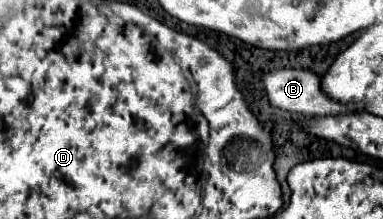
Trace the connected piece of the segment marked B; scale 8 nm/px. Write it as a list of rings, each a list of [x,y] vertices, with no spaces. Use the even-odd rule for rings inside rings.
[[[275,69],[261,75],[261,89],[267,93],[269,103],[277,109],[305,115],[333,115],[333,113],[351,113],[357,107],[343,107],[333,99],[327,99],[319,87],[319,77],[305,69]]]

